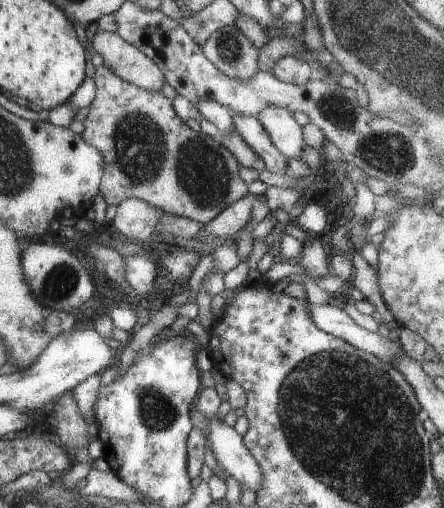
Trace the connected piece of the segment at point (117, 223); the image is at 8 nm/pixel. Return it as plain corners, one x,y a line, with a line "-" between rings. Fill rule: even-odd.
125,199
117,205
115,218
111,221
117,232
129,240
148,242
156,232
161,210
141,199

